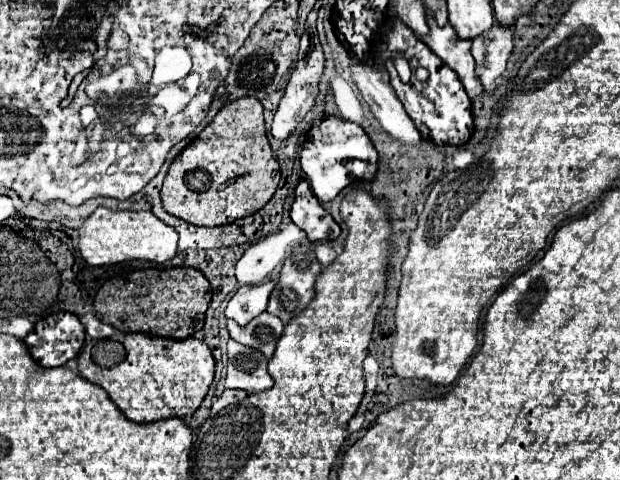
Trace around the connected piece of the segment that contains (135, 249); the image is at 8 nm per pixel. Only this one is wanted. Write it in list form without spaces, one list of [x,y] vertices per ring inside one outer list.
[[[98,207],[82,225],[78,249],[82,259],[92,265],[116,265],[130,259],[146,259],[164,263],[176,255],[178,235],[150,211],[114,211]]]

